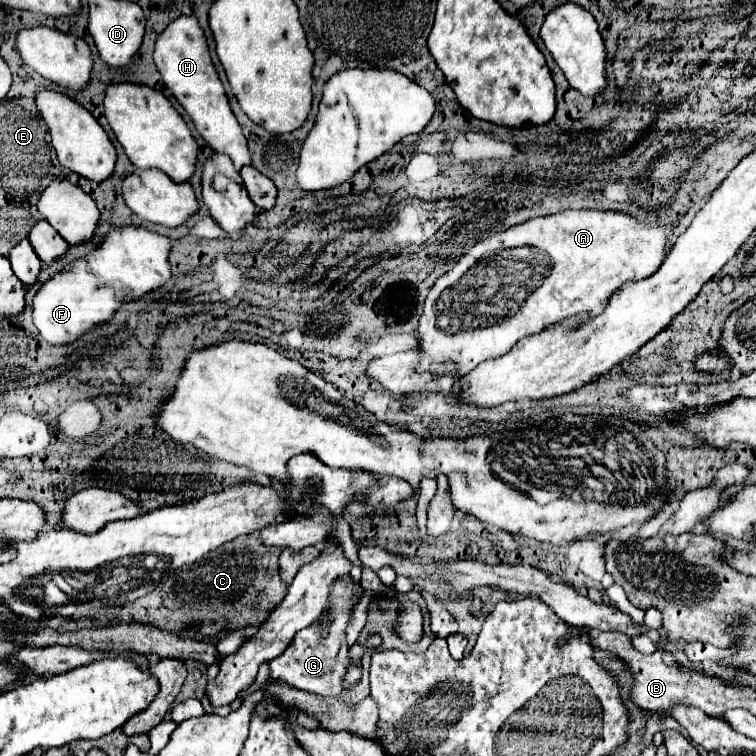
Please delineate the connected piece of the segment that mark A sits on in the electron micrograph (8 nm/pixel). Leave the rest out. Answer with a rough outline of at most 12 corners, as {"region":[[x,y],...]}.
{"region":[[563,211],[475,243],[427,293],[417,373],[463,379],[597,317],[671,225]]}

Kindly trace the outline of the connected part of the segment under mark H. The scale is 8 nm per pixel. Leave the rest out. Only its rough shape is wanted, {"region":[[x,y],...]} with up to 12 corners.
{"region":[[197,17],[171,21],[153,59],[213,151],[251,163]]}

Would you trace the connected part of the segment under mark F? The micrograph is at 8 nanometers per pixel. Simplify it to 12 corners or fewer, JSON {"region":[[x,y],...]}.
{"region":[[113,229],[33,299],[49,345],[171,279],[171,241]]}

